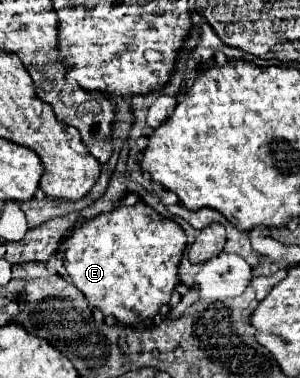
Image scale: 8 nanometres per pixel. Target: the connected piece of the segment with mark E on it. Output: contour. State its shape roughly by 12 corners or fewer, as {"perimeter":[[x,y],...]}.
{"perimeter":[[119,206],[61,244],[93,308],[135,326],[179,284],[187,236]]}

